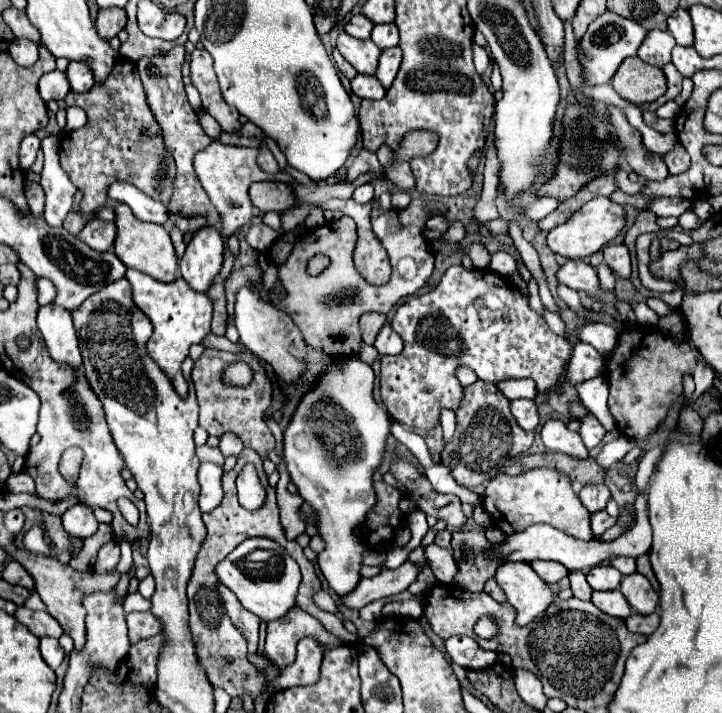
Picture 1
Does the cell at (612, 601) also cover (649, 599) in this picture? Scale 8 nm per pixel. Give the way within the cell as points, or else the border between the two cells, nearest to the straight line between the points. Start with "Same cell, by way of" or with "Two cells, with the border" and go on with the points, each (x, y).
Two cells, with the border (619, 589), (620, 592), (622, 592), (622, 594), (624, 595), (624, 598), (626, 598), (626, 600), (628, 601), (630, 608), (633, 609), (633, 613)

